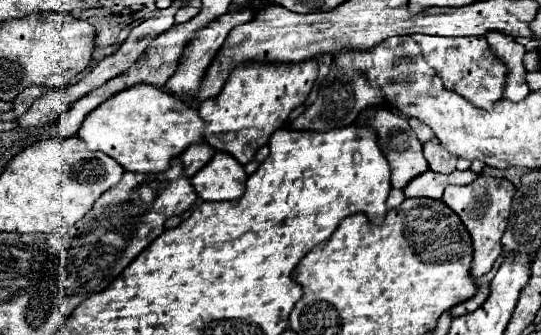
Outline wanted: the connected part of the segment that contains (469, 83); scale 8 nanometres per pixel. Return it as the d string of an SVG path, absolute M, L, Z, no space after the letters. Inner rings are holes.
M412 35L416 43L422 47L424 59L436 67L436 73L442 77L444 87L448 91L456 91L470 103L482 109L492 109L496 101L502 99L502 91L506 85L508 69L494 55L486 37L470 35L470 37L440 37L440 35Z

